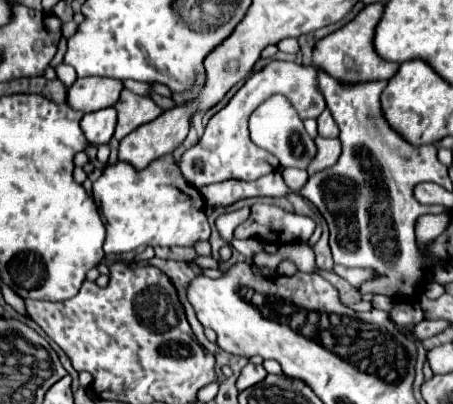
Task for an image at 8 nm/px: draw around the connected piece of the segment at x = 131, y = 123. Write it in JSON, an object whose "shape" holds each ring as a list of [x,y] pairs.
{"shape":[[[122,90],[118,102],[114,104],[114,110],[118,112],[118,122],[114,130],[114,138],[122,140],[126,134],[130,134],[136,126],[146,124],[154,120],[162,110],[152,102],[148,96],[138,96],[130,90]]]}

